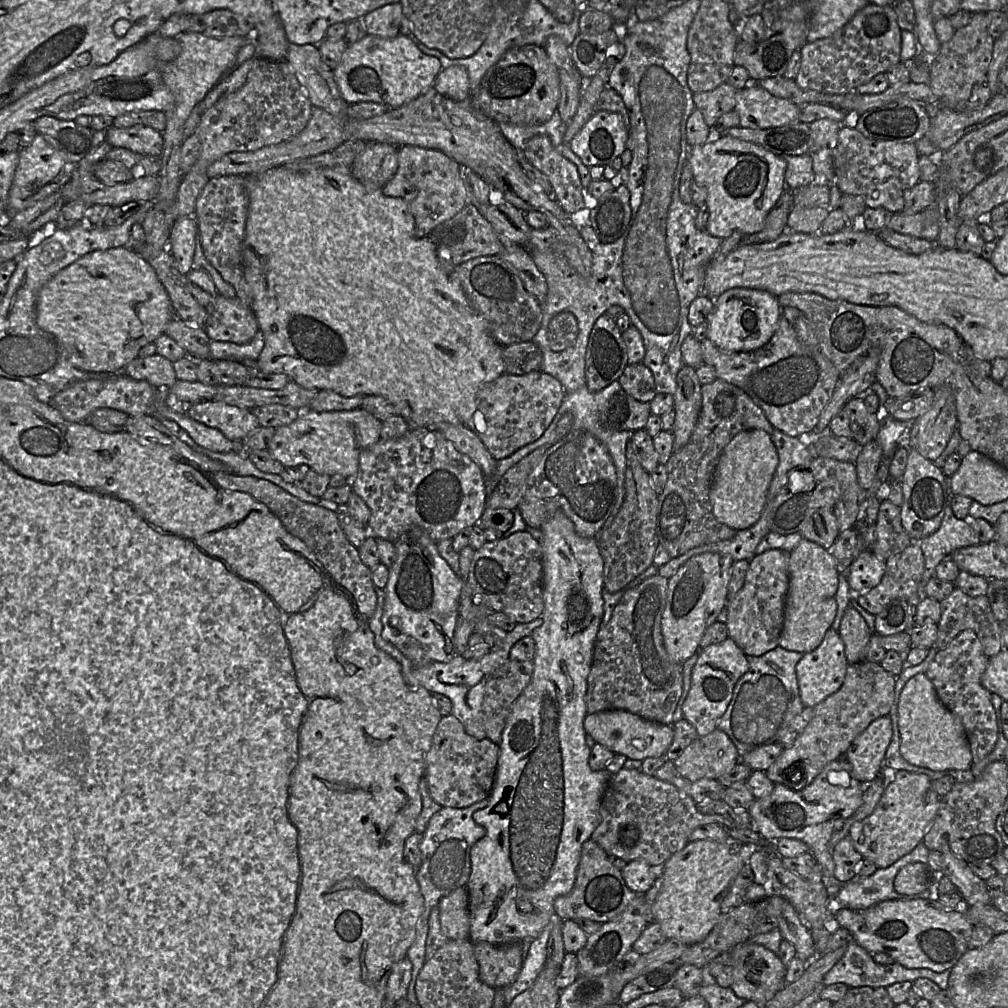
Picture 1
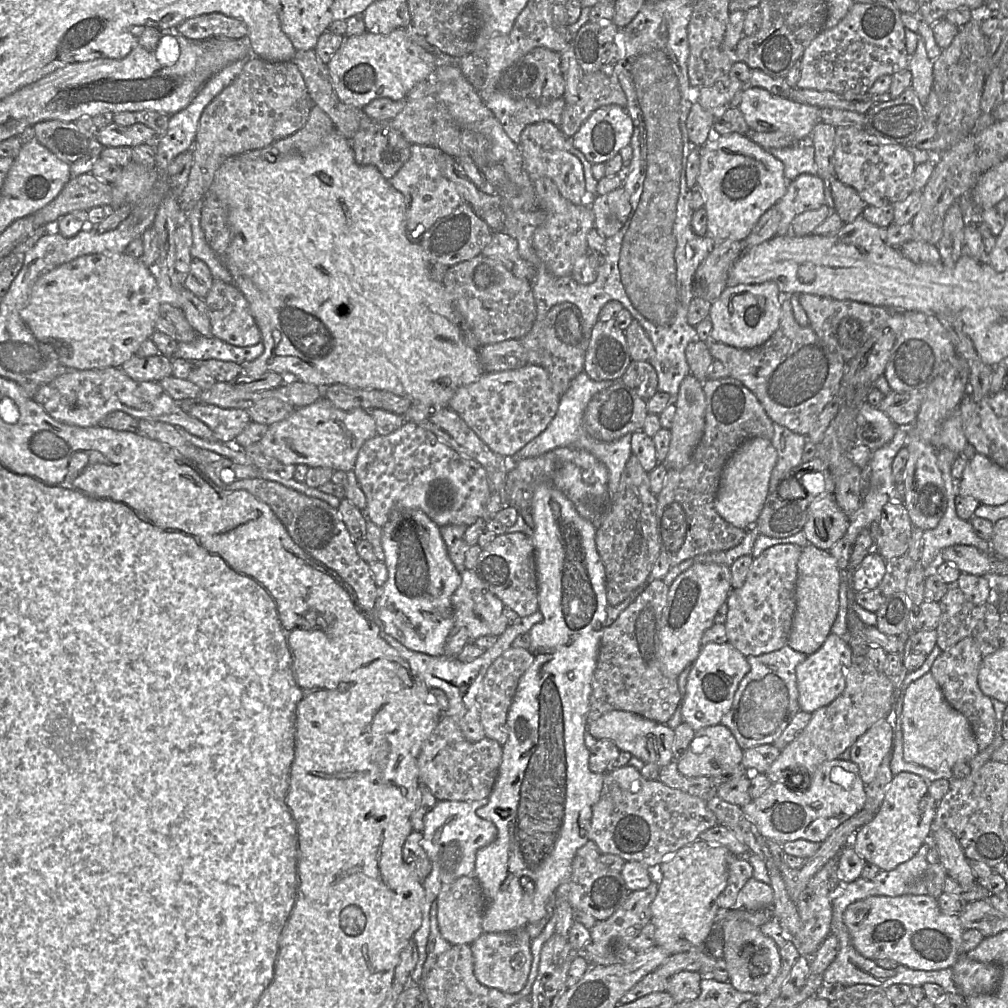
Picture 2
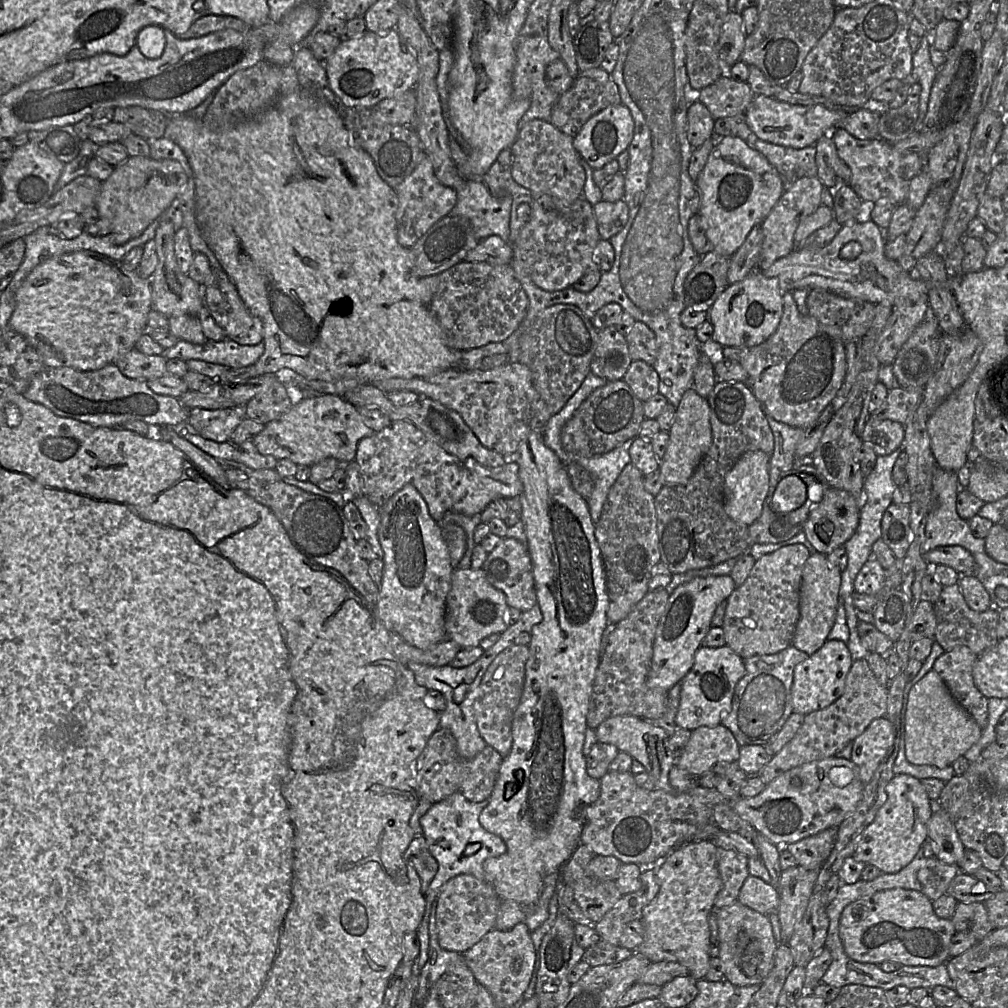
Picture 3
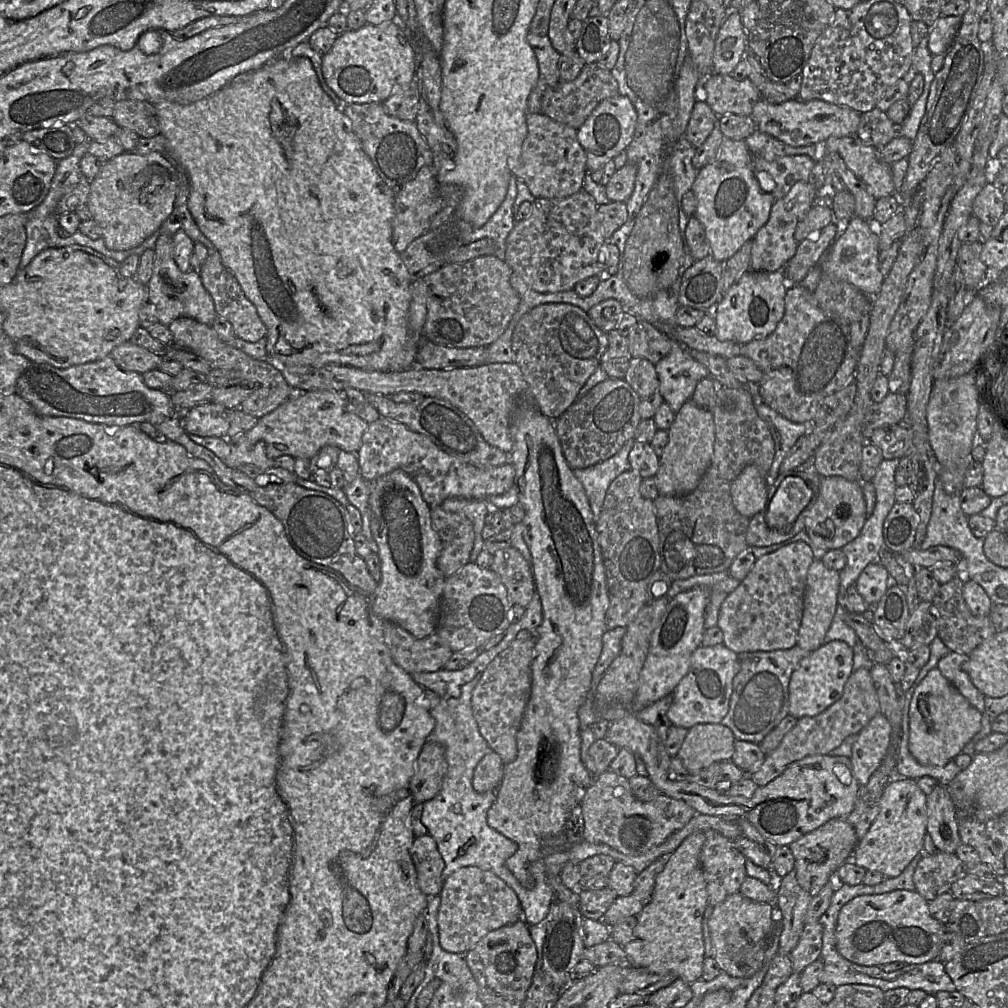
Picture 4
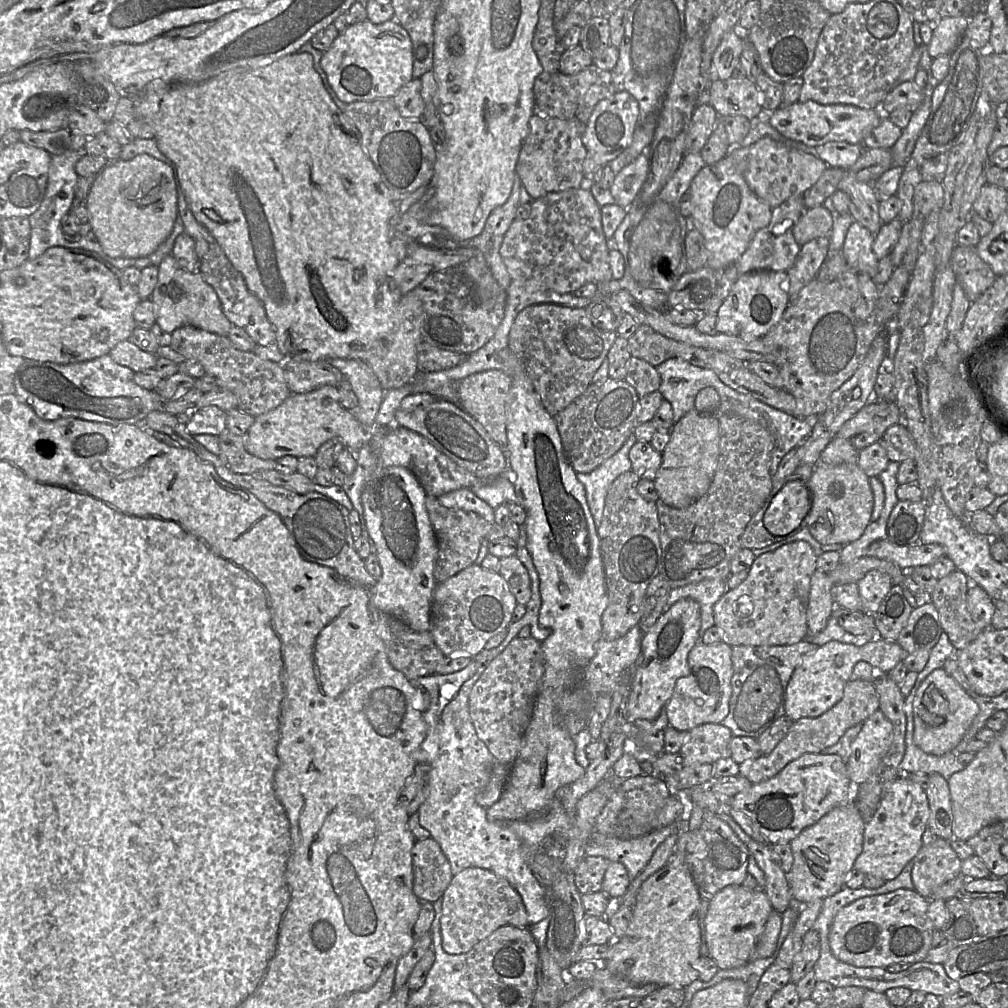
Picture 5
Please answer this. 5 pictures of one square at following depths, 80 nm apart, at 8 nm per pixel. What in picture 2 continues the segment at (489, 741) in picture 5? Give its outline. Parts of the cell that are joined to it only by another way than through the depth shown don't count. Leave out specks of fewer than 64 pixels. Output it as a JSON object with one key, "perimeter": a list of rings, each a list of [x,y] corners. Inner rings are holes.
{"perimeter":[[[512,646],[492,663],[484,677],[482,690],[477,697],[481,725],[485,736],[497,741],[501,746],[508,739],[507,715],[519,681],[532,663],[533,656],[529,650]]]}

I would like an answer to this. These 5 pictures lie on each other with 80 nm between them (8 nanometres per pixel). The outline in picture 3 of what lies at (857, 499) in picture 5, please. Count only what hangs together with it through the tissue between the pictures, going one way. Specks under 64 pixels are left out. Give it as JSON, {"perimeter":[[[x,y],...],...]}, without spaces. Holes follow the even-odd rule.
{"perimeter":[[[829,486],[825,489],[821,500],[810,509],[803,531],[815,550],[827,555],[843,546],[852,537],[859,524],[859,515],[859,502],[853,495]]]}

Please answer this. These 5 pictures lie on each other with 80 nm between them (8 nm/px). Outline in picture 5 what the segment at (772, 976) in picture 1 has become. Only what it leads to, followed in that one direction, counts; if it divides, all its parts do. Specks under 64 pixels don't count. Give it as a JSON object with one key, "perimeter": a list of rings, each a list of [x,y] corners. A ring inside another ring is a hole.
{"perimeter":[[[730,885],[709,901],[705,917],[706,943],[710,957],[719,969],[737,968],[752,961],[752,954],[772,911],[764,888],[749,890],[743,885]]]}

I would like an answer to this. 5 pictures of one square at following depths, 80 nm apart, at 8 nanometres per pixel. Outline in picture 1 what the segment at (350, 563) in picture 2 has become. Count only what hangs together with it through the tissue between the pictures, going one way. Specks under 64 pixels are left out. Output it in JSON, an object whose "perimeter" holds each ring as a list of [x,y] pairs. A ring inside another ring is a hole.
{"perimeter":[[[216,472],[213,479],[226,490],[247,492],[265,504],[279,518],[286,530],[302,540],[315,554],[331,579],[352,596],[360,614],[366,619],[373,616],[377,607],[377,594],[371,570],[361,561],[358,549],[346,538],[336,512],[304,502],[271,481],[254,476]]]}

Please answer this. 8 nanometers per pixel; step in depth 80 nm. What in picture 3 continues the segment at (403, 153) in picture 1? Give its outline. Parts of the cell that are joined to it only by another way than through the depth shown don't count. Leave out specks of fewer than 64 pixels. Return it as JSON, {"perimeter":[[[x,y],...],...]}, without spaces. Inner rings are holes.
{"perimeter":[[[426,153],[413,172],[395,190],[399,200],[396,211],[397,239],[401,246],[407,248],[411,248],[432,225],[448,215],[457,203],[456,190],[439,181]]]}

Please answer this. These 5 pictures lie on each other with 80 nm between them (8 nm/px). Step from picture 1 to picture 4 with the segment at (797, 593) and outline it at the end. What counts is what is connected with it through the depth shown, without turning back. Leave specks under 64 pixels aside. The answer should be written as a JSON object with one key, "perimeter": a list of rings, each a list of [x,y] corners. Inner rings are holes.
{"perimeter":[[[814,559],[807,572],[803,616],[797,636],[796,645],[802,649],[813,652],[824,644],[838,605],[839,586],[839,571],[827,568],[821,559]]]}

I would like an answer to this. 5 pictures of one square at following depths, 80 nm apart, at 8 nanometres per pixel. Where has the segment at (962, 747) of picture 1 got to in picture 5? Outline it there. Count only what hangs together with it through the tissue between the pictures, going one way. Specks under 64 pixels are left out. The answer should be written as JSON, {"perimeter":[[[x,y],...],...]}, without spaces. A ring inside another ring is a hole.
{"perimeter":[[[943,668],[932,671],[921,683],[913,701],[913,742],[927,754],[941,756],[958,745],[973,720],[979,706]]]}

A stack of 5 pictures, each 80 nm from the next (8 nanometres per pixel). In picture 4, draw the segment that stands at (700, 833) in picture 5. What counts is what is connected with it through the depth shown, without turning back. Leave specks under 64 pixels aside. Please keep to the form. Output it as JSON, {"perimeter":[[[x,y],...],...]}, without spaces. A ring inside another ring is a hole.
{"perimeter":[[[714,830],[704,832],[706,841],[700,863],[706,881],[708,905],[715,907],[732,894],[740,892],[747,877],[746,857],[735,842]]]}

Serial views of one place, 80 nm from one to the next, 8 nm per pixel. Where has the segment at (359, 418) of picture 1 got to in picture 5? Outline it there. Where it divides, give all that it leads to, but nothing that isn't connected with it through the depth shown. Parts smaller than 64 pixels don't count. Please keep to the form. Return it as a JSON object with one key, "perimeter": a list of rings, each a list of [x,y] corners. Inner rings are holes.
{"perimeter":[[[323,386],[320,387],[312,392],[308,393],[302,393],[302,394],[295,394],[292,393],[283,403],[281,403],[278,407],[275,409],[270,410],[267,413],[261,414],[257,417],[255,417],[255,421],[253,425],[249,428],[249,430],[243,435],[244,436],[244,444],[246,450],[261,459],[271,459],[271,460],[277,460],[284,456],[294,456],[296,458],[300,457],[314,457],[319,447],[326,441],[330,440],[331,438],[338,438],[342,444],[344,445],[344,448],[347,448],[351,452],[357,451],[359,448],[363,446],[363,444],[368,440],[368,431],[369,428],[364,427],[348,410],[344,409],[340,403],[339,403],[339,391],[337,387],[334,386]]]}

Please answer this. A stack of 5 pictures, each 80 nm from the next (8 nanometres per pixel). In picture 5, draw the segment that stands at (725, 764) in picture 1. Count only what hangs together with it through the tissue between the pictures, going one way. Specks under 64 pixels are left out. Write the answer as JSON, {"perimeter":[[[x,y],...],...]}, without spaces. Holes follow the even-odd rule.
{"perimeter":[[[707,723],[688,732],[679,754],[683,768],[704,764],[713,765],[720,759],[731,757],[731,730],[720,724]]]}

